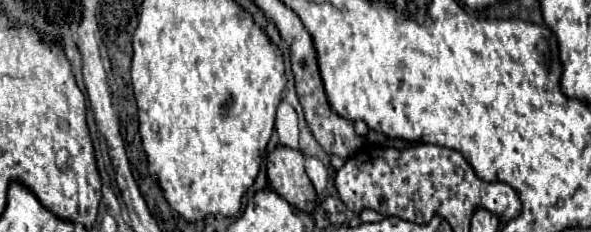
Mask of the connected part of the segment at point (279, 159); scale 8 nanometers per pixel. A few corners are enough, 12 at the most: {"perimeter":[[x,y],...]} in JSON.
{"perimeter":[[277,145],[267,155],[271,189],[311,213],[317,195],[301,151]]}

